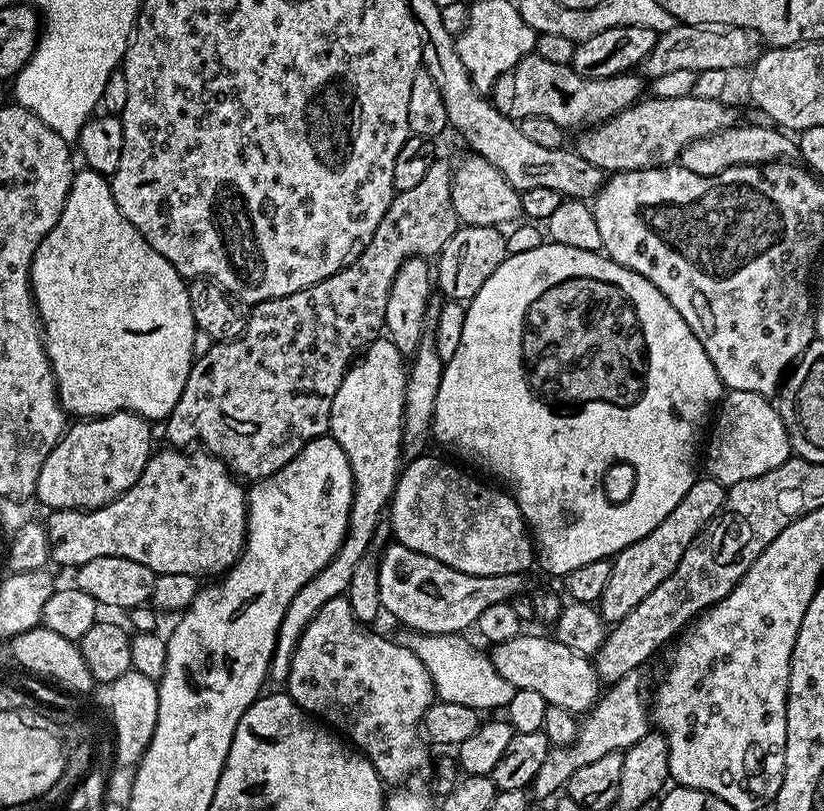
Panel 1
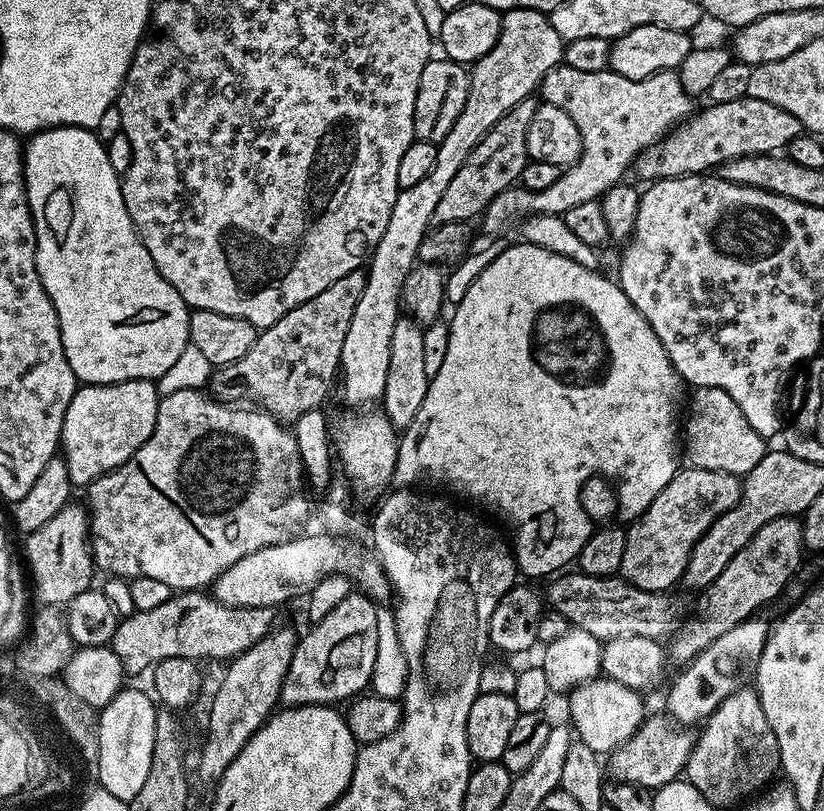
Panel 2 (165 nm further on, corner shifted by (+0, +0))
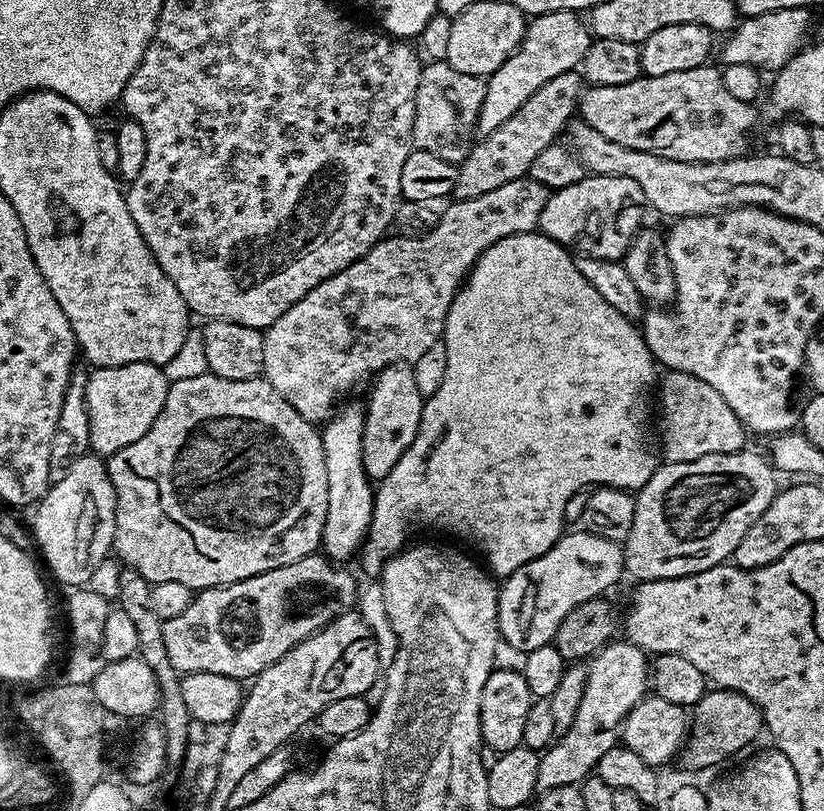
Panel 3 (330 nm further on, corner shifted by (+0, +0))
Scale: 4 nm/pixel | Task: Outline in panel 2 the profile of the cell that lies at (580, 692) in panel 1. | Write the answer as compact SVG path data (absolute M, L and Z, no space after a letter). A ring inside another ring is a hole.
M597 678L578 686L573 692L567 693L569 716L567 719L581 742L586 746L590 746L592 751L596 753L607 754L613 752L618 746L622 746L622 742L626 742L638 730L641 722L646 718L644 699L645 697L641 693L636 692L630 686L622 686L622 682Z

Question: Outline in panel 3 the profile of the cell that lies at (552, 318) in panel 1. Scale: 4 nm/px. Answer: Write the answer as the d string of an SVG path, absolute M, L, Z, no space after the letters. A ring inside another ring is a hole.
M534 231L502 238L502 242L494 242L494 246L487 248L477 258L476 265L456 293L448 311L442 342L446 346L446 378L442 378L442 386L425 399L414 442L410 442L406 454L398 458L394 470L390 470L390 474L386 474L374 488L372 521L358 553L361 566L372 575L369 577L379 577L384 561L409 543L411 532L419 528L437 528L440 532L469 540L484 555L487 571L493 577L506 578L526 562L546 554L546 550L565 535L564 515L575 492L583 493L593 486L638 490L650 482L660 467L662 460L657 445L656 448L652 445L652 428L648 425L652 412L654 416L654 389L658 384L656 359L646 346L643 331L633 321L622 318L622 314L618 314L618 310L614 310L614 306L610 306L610 302L606 302L606 298L602 298L586 278L582 278L573 253L557 240Z

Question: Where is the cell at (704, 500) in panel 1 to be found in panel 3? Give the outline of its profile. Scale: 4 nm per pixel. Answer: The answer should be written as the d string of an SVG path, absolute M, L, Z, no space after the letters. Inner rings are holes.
M741 450L730 454L706 454L702 458L694 458L694 462L661 463L655 474L650 478L650 482L646 482L646 486L642 486L635 493L634 526L630 526L630 534L625 538L622 545L624 550L624 571L629 577L633 576L633 581L643 582L645 580L682 578L690 574L698 574L702 570L710 570L731 558L738 546L738 542L742 542L746 530L750 530L750 526L754 526L754 522L758 522L758 518L766 510L766 506L770 506L770 502L776 497L778 491L778 483L776 484L778 473L776 469L763 455L760 457L758 453L748 451Z

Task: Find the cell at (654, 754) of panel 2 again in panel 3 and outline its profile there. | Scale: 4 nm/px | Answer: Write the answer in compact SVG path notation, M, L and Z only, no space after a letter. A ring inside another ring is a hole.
M713 687L705 691L704 696L690 709L690 731L684 747L678 753L678 764L688 772L696 772L699 768L712 768L723 760L739 754L748 748L760 732L765 731L764 719L754 702L746 698L746 694L738 694L729 688Z

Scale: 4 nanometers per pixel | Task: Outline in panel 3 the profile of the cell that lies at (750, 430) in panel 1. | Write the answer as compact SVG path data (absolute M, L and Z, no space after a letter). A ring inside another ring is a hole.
M669 371L667 375L658 384L658 412L664 415L662 456L667 463L694 462L694 458L706 454L730 454L745 447L744 425L714 386L706 386L706 382L685 372Z

